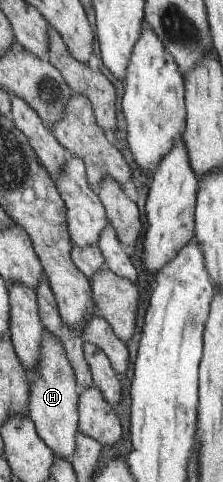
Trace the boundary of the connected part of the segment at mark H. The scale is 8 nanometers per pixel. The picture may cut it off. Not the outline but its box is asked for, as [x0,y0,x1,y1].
[27,330,83,460]

